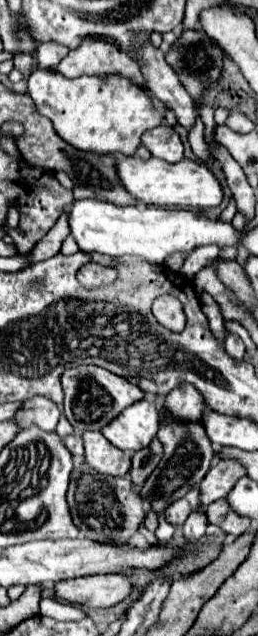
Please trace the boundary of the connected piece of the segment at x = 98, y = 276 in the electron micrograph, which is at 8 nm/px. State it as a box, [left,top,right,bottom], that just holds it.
[78,263,116,287]

